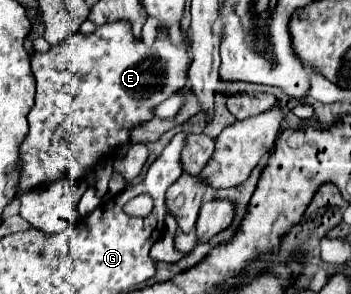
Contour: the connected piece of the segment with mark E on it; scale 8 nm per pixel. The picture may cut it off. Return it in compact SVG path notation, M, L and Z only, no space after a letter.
M115 21L115 23L107 23L107 25L101 25L95 29L95 33L91 35L83 35L83 33L75 33L71 37L67 37L63 43L51 47L47 53L33 53L31 55L31 71L37 79L37 95L35 95L35 105L33 109L29 111L27 119L29 119L29 133L27 137L23 139L23 145L19 147L19 161L21 161L21 173L19 173L19 189L17 189L17 197L21 193L27 193L27 191L33 191L33 189L39 189L43 185L49 185L53 181L59 181L59 179L71 179L71 181L81 181L85 179L85 175L97 165L99 159L103 157L113 157L117 153L119 147L127 145L129 143L129 135L131 135L131 129L137 127L137 125L143 125L147 121L153 119L153 111L159 103L163 103L165 99L169 99L173 93L181 91L185 85L187 85L187 67L191 65L191 55L189 55L189 37L187 35L181 35L181 41L179 43L173 43L169 33L167 31L159 31L153 45L147 47L143 43L143 39L135 37L133 31L131 31L131 25L127 21Z

